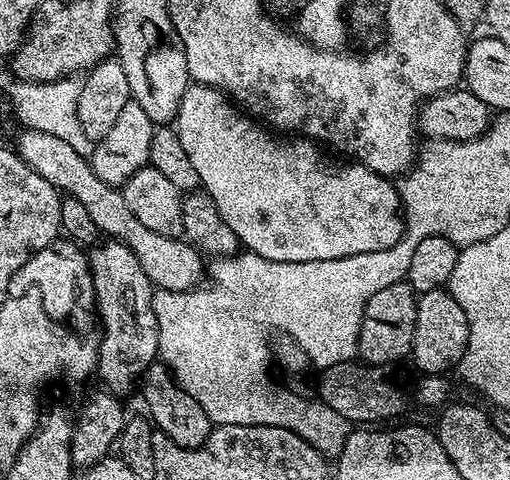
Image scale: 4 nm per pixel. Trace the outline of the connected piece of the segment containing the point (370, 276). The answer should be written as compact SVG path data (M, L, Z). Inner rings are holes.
M242 250L237 254L227 255L219 260L222 261L214 268L214 285L211 288L195 286L189 288L186 292L173 292L163 288L155 291L154 313L156 314L156 322L160 330L158 354L161 363L165 364L173 372L174 379L177 380L178 385L184 390L188 390L188 394L192 394L192 398L196 398L196 402L200 402L200 406L204 406L204 414L208 414L208 418L215 426L219 424L227 424L228 426L280 426L284 430L292 430L292 434L300 434L300 438L304 438L306 442L316 446L326 457L337 458L344 450L347 438L350 437L352 431L350 420L344 418L344 414L336 414L336 410L332 410L317 398L296 395L295 392L291 392L286 387L285 383L278 381L277 384L266 373L269 368L272 368L272 348L268 343L268 337L271 335L270 328L278 328L274 330L292 337L296 342L300 342L307 361L311 365L318 364L317 367L319 369L327 368L330 364L339 364L345 360L355 359L358 356L358 335L360 334L366 303L368 298L372 298L372 294L376 294L376 290L378 290L378 256L352 254L348 258L313 260L312 262L272 262L268 258L260 258L255 252Z

